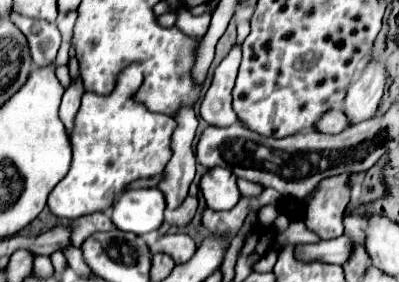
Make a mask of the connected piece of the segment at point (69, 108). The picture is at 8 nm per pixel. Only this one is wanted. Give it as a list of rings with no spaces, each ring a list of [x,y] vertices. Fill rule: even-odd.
[[[78,79],[78,81],[72,81],[72,85],[68,87],[68,91],[62,97],[60,119],[62,119],[68,135],[72,135],[72,131],[74,131],[74,119],[76,119],[78,109],[80,109],[80,97],[82,97],[82,93],[84,93],[84,89],[82,89],[82,83]]]

